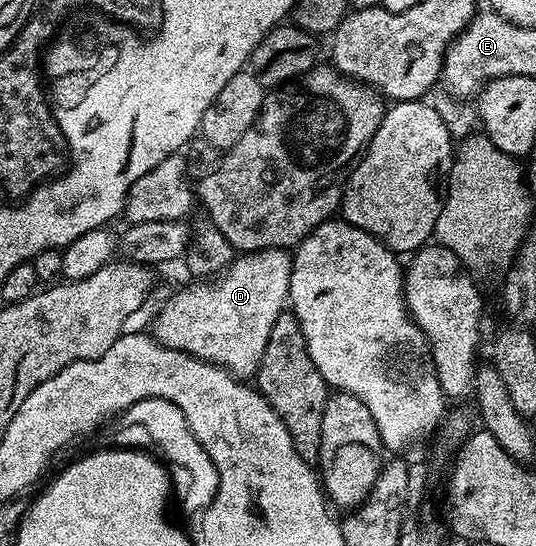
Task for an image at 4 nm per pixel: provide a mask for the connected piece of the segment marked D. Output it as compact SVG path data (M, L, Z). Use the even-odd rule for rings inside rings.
M261 248L258 252L236 255L217 278L199 278L195 284L187 284L175 292L154 313L153 335L167 348L188 352L202 360L208 360L230 372L236 378L251 378L261 366L261 354L273 334L273 322L288 307L289 278L292 253L285 248Z

